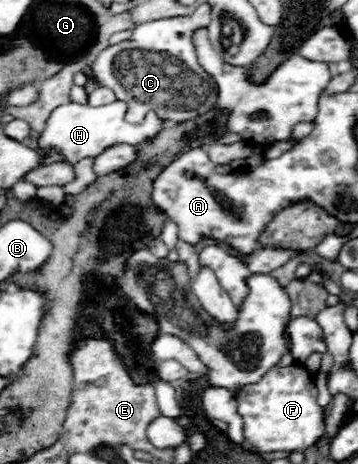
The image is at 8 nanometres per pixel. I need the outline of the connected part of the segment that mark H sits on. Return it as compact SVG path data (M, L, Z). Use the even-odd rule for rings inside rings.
M115 101L109 105L101 107L91 107L91 105L81 105L81 103L67 103L57 107L41 137L39 137L39 147L41 149L55 149L61 151L67 159L67 163L77 163L85 157L97 157L103 153L107 147L113 147L117 143L129 143L129 145L141 145L143 141L151 141L159 135L163 129L163 121L155 111L149 111L143 125L131 125L125 121L127 113L127 103L125 101Z

